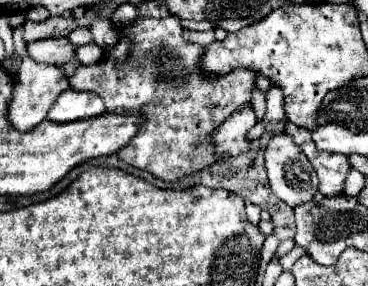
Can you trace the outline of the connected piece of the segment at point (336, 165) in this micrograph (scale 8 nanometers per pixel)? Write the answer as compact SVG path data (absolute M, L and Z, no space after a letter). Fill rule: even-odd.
M286 123L284 131L294 137L294 141L302 147L302 153L310 159L310 163L312 163L316 175L318 175L318 181L320 181L320 193L324 197L338 197L338 195L342 195L346 175L352 169L348 157L316 149L316 145L312 145L310 131L306 131L304 127Z

